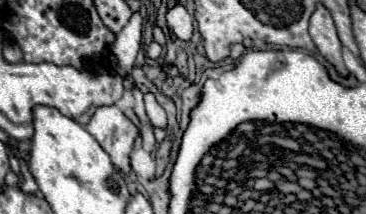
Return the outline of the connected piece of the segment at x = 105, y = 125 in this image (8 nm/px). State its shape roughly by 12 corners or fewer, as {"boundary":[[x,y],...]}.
{"boundary":[[115,105],[99,107],[85,129],[111,163],[131,173],[141,129]]}

